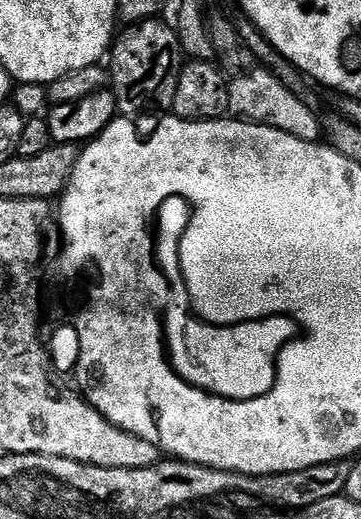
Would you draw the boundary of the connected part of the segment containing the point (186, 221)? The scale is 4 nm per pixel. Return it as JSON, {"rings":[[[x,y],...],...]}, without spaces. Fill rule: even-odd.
{"rings":[[[170,193],[170,197],[162,197],[154,209],[150,209],[150,221],[146,221],[146,233],[150,233],[150,269],[142,269],[137,277],[146,277],[146,281],[158,281],[158,285],[150,285],[150,293],[154,297],[142,297],[142,303],[154,309],[154,317],[158,317],[158,345],[162,345],[162,361],[166,361],[166,369],[186,385],[186,389],[194,389],[194,393],[202,393],[206,401],[226,401],[226,405],[254,405],[254,401],[266,401],[274,389],[278,389],[278,377],[282,377],[282,353],[290,349],[290,345],[302,345],[302,341],[310,341],[310,329],[306,329],[306,321],[302,317],[294,317],[294,313],[258,313],[258,317],[238,317],[238,321],[218,321],[218,317],[206,317],[202,309],[198,309],[198,301],[194,301],[194,289],[190,289],[190,277],[186,277],[186,257],[182,257],[182,245],[186,245],[186,237],[190,237],[190,229],[194,229],[194,221],[198,221],[198,201],[194,197],[186,197],[186,193]],[[174,309],[182,309],[190,321],[198,321],[198,325],[206,325],[206,329],[242,329],[242,325],[262,325],[262,321],[290,321],[290,337],[278,345],[278,353],[274,353],[274,377],[270,377],[270,385],[262,389],[262,393],[254,393],[254,397],[230,397],[230,393],[218,393],[218,389],[206,389],[206,385],[198,385],[198,381],[190,381],[182,369],[178,369],[178,361],[174,361],[174,341],[170,341],[170,313]]]}

